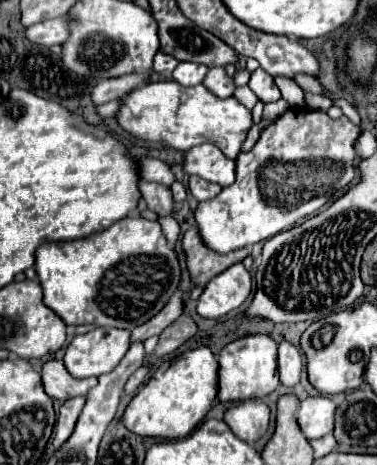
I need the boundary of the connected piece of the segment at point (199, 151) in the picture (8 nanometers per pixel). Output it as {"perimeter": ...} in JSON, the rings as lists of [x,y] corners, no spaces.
{"perimeter":[[[195,145],[183,153],[183,171],[205,181],[227,187],[235,181],[235,161],[225,157],[215,145]]]}

